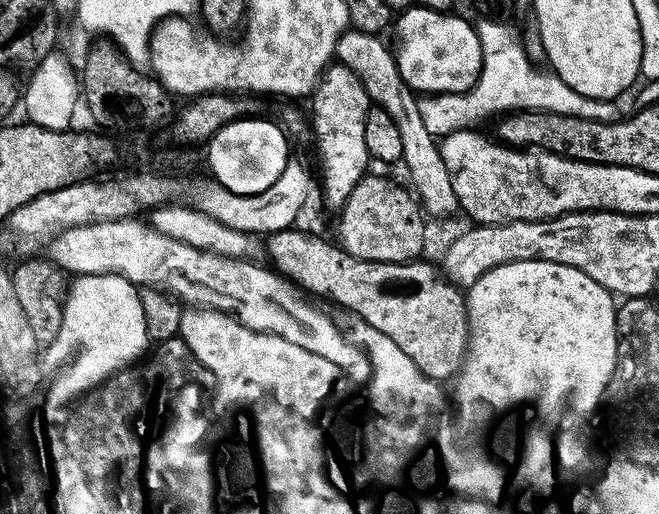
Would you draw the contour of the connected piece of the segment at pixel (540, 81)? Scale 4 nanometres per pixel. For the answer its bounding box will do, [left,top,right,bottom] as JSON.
[416,21,616,138]

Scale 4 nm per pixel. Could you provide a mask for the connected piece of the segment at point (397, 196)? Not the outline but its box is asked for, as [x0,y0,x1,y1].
[339,174,423,262]

